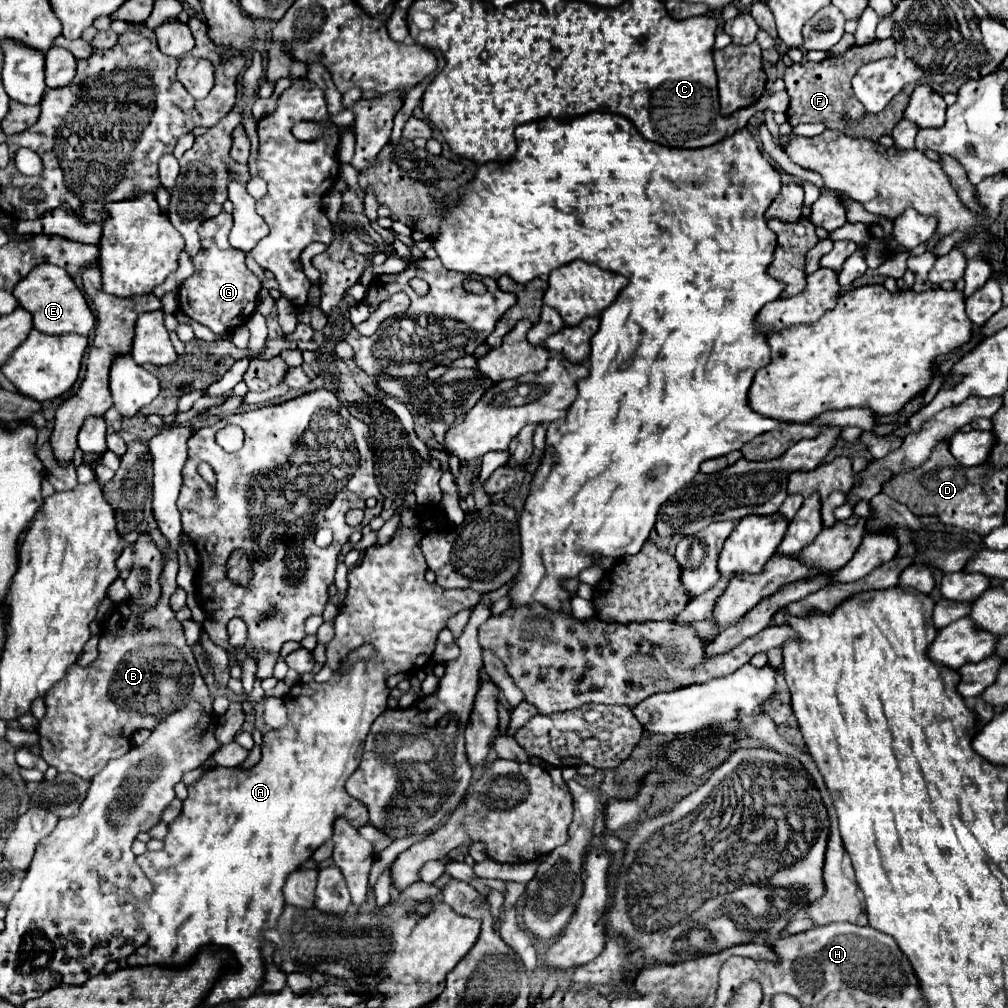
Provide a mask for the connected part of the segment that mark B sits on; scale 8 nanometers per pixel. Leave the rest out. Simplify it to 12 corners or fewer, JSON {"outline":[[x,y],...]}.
{"outline":[[122,602],[96,662],[46,696],[48,766],[92,780],[132,734],[198,702],[212,712],[168,602]]}

